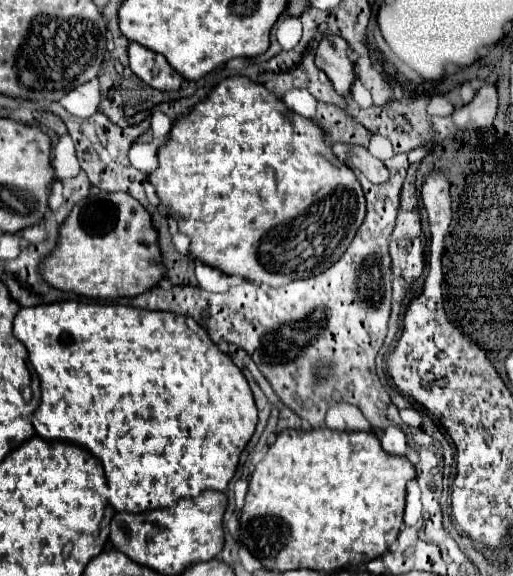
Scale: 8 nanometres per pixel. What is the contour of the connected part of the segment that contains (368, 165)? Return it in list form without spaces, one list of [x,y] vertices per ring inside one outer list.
[[[350,144],[348,152],[346,152],[346,162],[354,164],[374,184],[382,184],[388,180],[388,170],[386,170],[384,162],[374,158],[364,146]]]

